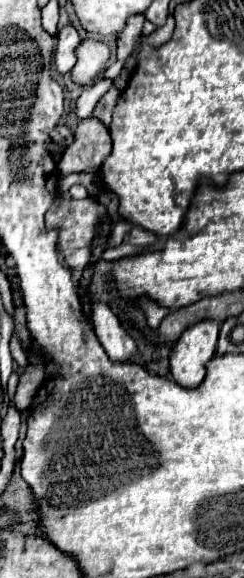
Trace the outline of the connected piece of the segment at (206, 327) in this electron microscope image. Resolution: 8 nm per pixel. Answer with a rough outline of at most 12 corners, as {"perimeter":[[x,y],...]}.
{"perimeter":[[217,321],[183,331],[169,357],[171,375],[193,389],[217,349]]}

